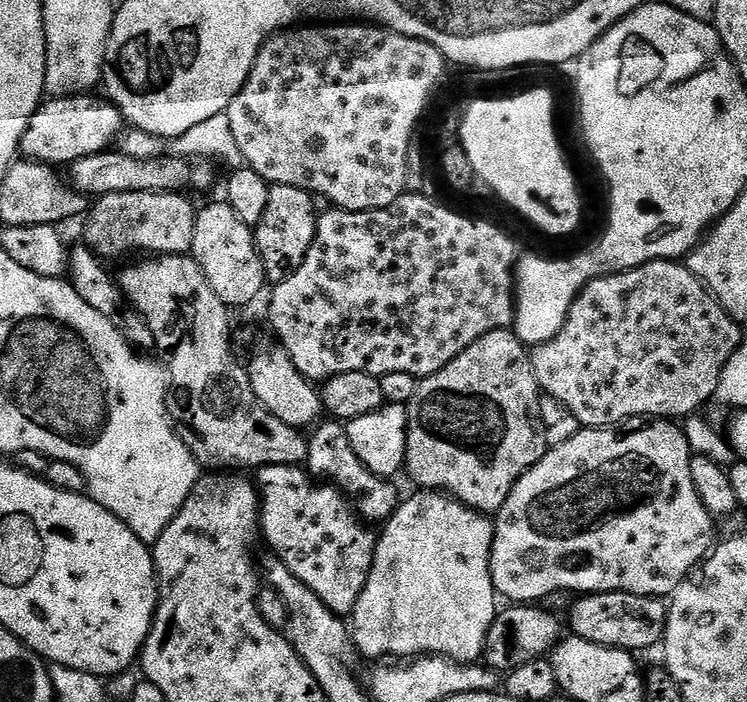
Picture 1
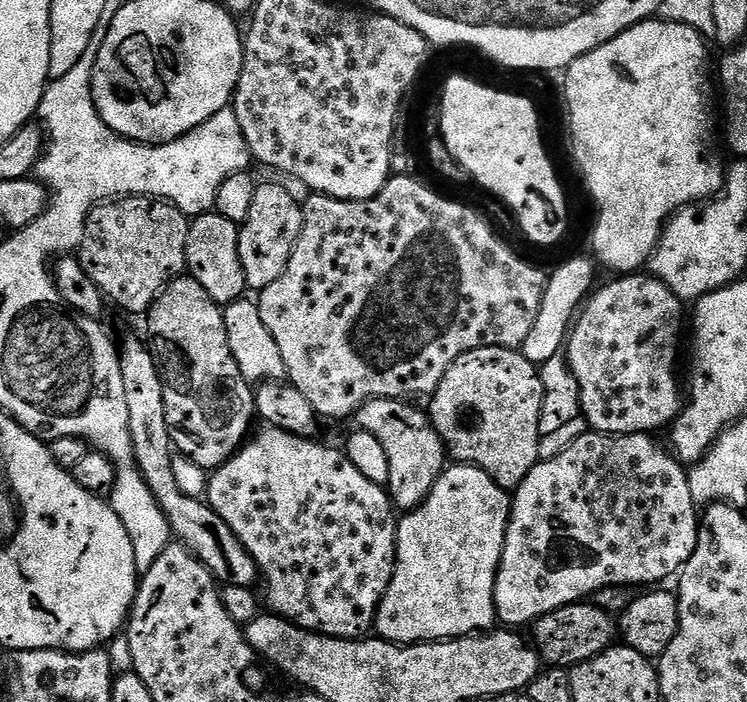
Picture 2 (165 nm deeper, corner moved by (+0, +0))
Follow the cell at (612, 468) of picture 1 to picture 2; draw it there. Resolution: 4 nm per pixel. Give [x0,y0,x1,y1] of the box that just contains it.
[496,431,700,626]

